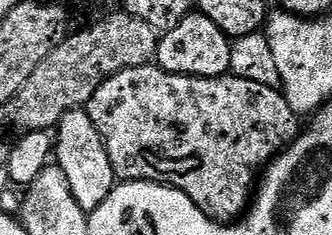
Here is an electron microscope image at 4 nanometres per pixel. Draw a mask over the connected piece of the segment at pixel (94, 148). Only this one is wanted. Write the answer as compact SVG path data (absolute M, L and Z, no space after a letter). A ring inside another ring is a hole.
M87 110L68 111L62 121L54 128L54 163L66 177L66 185L70 185L70 193L74 201L86 213L98 209L106 197L110 197L112 188L118 180L110 165L110 157L106 153L106 145L94 129L94 121L90 121Z

